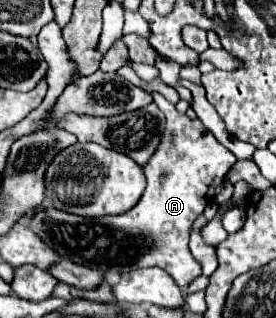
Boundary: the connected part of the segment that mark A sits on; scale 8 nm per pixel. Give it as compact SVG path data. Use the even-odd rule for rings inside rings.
M153 92L153 100L167 116L167 126L157 152L143 166L147 188L137 206L125 214L101 218L83 218L55 208L37 208L29 218L29 228L33 228L33 232L37 232L37 236L41 236L59 256L87 268L121 274L159 266L185 288L201 274L201 266L189 252L191 224L203 214L205 206L215 196L215 186L225 180L225 174L237 158L217 142L201 120L189 120L185 114L179 114L159 92Z

